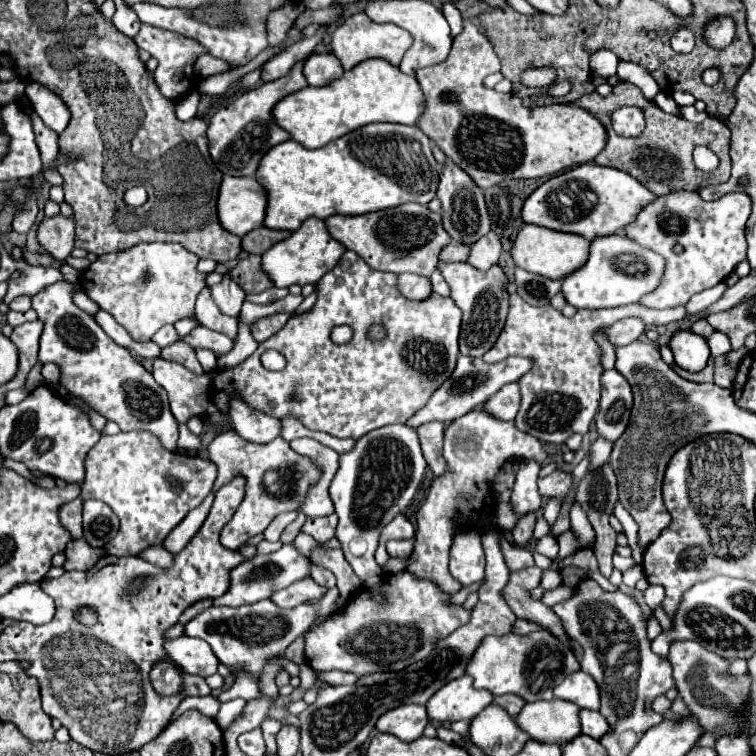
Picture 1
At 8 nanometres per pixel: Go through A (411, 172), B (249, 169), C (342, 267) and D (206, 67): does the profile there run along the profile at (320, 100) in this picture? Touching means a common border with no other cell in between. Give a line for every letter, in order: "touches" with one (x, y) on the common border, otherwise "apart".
A: touches (348, 132)
B: touches (275, 105)
C: apart
D: apart

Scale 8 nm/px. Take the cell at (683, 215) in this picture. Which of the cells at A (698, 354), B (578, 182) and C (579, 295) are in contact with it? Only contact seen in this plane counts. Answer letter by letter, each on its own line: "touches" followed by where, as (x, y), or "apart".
A: apart
B: touches (637, 214)
C: touches (653, 252)

